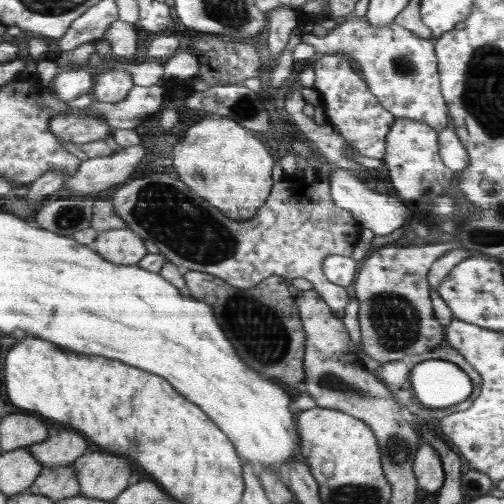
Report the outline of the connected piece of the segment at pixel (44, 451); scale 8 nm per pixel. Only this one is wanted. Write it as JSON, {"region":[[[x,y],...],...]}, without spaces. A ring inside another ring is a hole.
{"region":[[[64,430],[48,440],[32,444],[28,451],[44,467],[62,467],[73,464],[88,448],[86,437],[76,431]]]}

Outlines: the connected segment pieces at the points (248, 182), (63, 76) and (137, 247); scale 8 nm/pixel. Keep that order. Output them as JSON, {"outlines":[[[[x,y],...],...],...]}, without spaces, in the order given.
{"outlines":[[[[208,116],[188,128],[184,140],[174,146],[172,160],[171,170],[178,178],[232,220],[252,218],[273,187],[272,169],[276,163],[272,154],[249,129],[226,116]]],[[[80,66],[58,74],[52,89],[58,100],[68,102],[81,94],[88,94],[92,86],[95,86],[92,82],[92,69],[88,66]]],[[[128,227],[99,233],[95,245],[94,250],[104,256],[104,259],[119,265],[136,265],[149,254],[143,237]]]]}

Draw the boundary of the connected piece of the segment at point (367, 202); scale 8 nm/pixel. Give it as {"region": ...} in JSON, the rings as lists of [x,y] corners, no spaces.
{"region":[[[339,169],[330,174],[331,198],[333,204],[352,213],[363,228],[370,228],[374,236],[388,236],[394,230],[404,226],[404,222],[410,214],[410,210],[399,198],[392,198],[386,194],[380,194],[369,190],[367,185],[348,171]]]}

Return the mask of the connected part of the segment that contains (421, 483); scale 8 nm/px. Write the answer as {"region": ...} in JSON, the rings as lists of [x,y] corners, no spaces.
{"region":[[[428,443],[420,444],[417,448],[413,473],[417,487],[426,492],[437,493],[444,485],[444,468],[440,455]]]}

